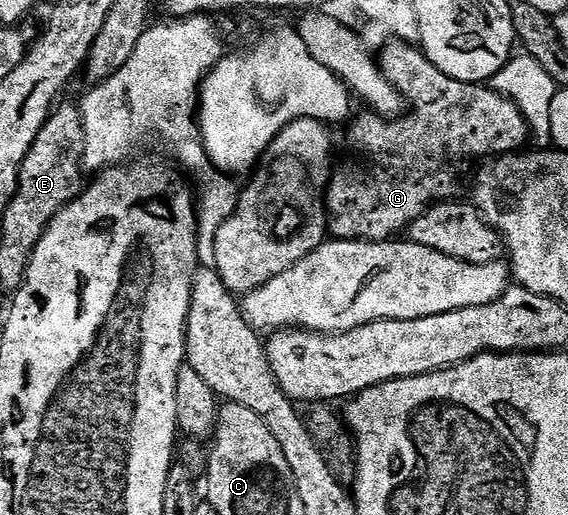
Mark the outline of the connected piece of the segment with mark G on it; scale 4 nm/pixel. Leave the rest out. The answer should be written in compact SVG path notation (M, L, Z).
M388 43L381 49L380 55L378 54L378 62L380 72L396 86L400 96L410 104L413 115L385 117L375 113L360 116L357 114L347 124L349 141L368 158L369 167L365 171L337 170L328 183L326 231L332 239L367 239L370 243L391 240L399 236L396 235L399 231L400 234L407 232L408 226L433 203L457 198L456 179L448 175L448 155L453 155L456 159L484 161L489 157L519 152L530 143L528 123L511 100L493 91L489 86L463 83L442 73L442 69L435 67L419 46Z

